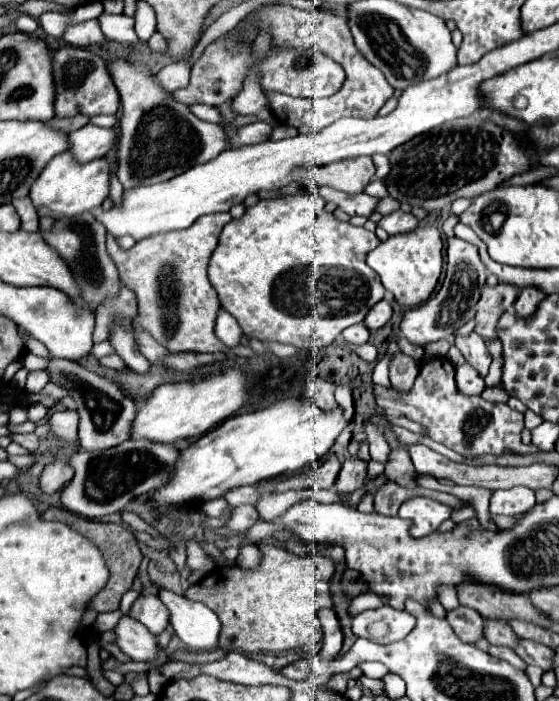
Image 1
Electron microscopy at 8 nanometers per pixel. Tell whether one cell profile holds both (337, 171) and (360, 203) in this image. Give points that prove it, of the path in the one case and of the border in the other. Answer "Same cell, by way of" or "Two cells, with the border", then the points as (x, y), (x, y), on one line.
Two cells, with the border (317, 188), (330, 187), (334, 190), (341, 190), (342, 192), (348, 194), (363, 192)

